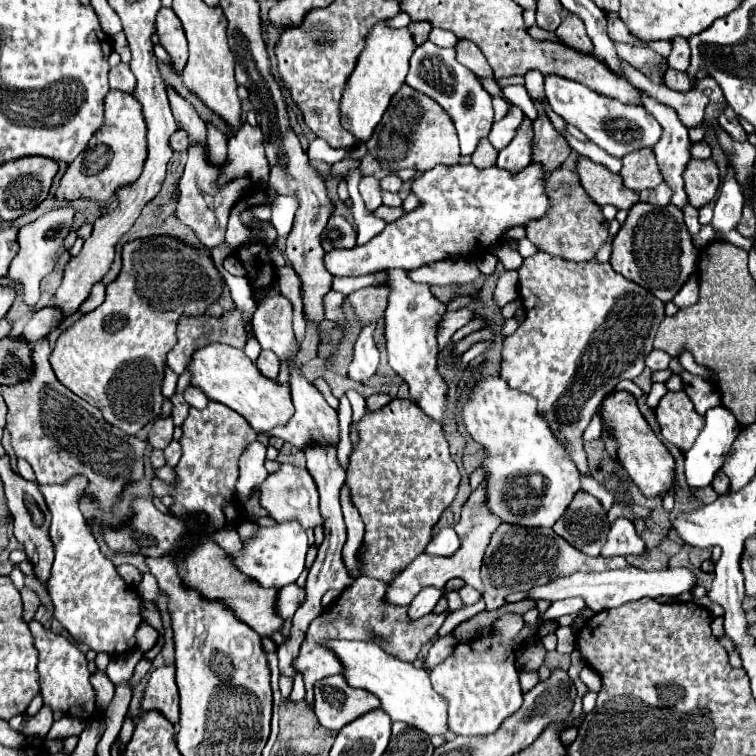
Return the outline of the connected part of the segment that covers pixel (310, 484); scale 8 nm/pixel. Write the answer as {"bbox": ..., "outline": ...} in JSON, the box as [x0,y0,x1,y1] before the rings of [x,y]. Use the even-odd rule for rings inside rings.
{"bbox":[257,463,323,529],"outline":[[[283,463],[275,473],[269,473],[261,485],[257,485],[257,491],[259,505],[275,521],[289,521],[291,517],[295,517],[303,525],[303,529],[315,529],[317,525],[323,525],[323,517],[319,511],[319,493],[313,477],[305,467],[293,467],[289,463]]]}

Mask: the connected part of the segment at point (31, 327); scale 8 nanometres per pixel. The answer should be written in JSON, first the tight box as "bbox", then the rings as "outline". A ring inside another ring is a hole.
{"bbox":[21,305,59,343],"outline":[[[51,305],[45,307],[45,309],[39,309],[31,317],[31,321],[25,325],[25,329],[21,333],[21,339],[27,341],[27,343],[43,339],[55,327],[55,317],[59,317],[59,313],[55,313],[55,309],[51,309]]]}

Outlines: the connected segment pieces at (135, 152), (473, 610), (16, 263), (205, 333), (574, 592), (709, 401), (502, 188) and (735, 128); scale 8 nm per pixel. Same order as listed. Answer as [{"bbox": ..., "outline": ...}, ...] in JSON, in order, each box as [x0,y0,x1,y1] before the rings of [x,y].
[{"bbox":[55,89,147,203],"outline":[[[111,89],[105,95],[105,121],[103,127],[91,137],[87,149],[67,165],[67,171],[55,191],[57,201],[75,201],[75,199],[91,199],[105,203],[109,201],[117,189],[131,185],[143,171],[147,141],[145,141],[145,121],[139,109],[139,101],[133,95]]]},{"bbox":[438,598,485,637],"outline":[[[481,598],[475,604],[470,606],[464,606],[461,609],[455,610],[451,612],[444,623],[442,624],[441,628],[438,631],[438,635],[443,637],[451,631],[461,622],[468,620],[469,618],[475,616],[477,613],[485,610],[485,601]]]},{"bbox":[7,207,75,307],"outline":[[[61,207],[61,209],[53,209],[49,213],[45,213],[43,217],[39,217],[37,221],[25,225],[23,229],[19,229],[17,241],[19,241],[19,253],[15,255],[15,259],[9,265],[9,273],[7,277],[13,283],[19,283],[23,287],[23,301],[29,307],[35,307],[35,303],[39,301],[39,283],[45,275],[49,275],[55,267],[55,253],[59,247],[63,247],[65,239],[69,237],[69,233],[73,231],[73,215],[75,209],[73,207]]]},{"bbox":[167,307,249,375],"outline":[[[233,307],[225,311],[221,317],[199,315],[199,317],[181,317],[177,323],[177,345],[167,353],[167,365],[181,375],[187,365],[187,357],[193,349],[201,349],[201,345],[209,345],[213,341],[227,343],[231,347],[243,349],[249,335],[243,327],[243,313]]]},{"bbox":[527,567,697,613],"outline":[[[625,567],[625,569],[617,569],[617,571],[573,573],[573,575],[567,575],[561,579],[553,579],[547,585],[537,585],[537,587],[529,589],[527,599],[555,601],[555,599],[567,599],[567,597],[581,595],[585,599],[587,607],[593,613],[599,613],[599,611],[613,609],[613,607],[619,607],[629,601],[637,601],[641,597],[651,597],[651,599],[655,599],[659,595],[677,597],[685,591],[691,591],[693,587],[697,587],[697,577],[689,569],[671,569],[669,567],[669,569],[661,569],[661,571],[645,571],[639,567]]]},{"bbox":[681,371,721,415],"outline":[[[681,371],[681,379],[683,379],[683,391],[691,397],[695,411],[699,411],[699,415],[703,415],[707,409],[715,405],[721,405],[717,387],[709,383],[705,377],[697,377],[691,375],[689,371]]]},{"bbox":[325,163,549,277],"outline":[[[537,163],[527,165],[517,175],[499,167],[481,171],[473,165],[437,165],[413,181],[413,193],[421,199],[415,211],[389,223],[381,235],[363,247],[325,253],[325,269],[333,277],[355,277],[389,267],[411,271],[447,257],[477,257],[489,251],[503,237],[505,229],[525,225],[529,219],[537,219],[547,211],[549,197],[543,193],[545,181],[547,177]]]},{"bbox":[717,105,747,141],"outline":[[[729,105],[723,107],[723,111],[721,111],[719,117],[717,117],[717,123],[719,123],[719,127],[723,127],[727,133],[731,133],[731,137],[735,137],[737,141],[745,141],[745,139],[747,139],[745,129],[739,125],[739,121],[737,121],[735,113],[731,113],[731,107],[729,107]]]}]

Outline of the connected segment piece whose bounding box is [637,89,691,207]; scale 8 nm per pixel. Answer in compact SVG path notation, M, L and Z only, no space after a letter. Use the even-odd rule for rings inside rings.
M637 89L637 91L639 91L639 97L641 97L641 105L643 105L643 107L659 121L659 125L663 127L663 135L661 135L661 139L659 139L659 143L655 145L653 151L655 151L657 165L659 165L659 169L661 169L661 175L663 175L665 183L673 189L673 205L683 207L683 205L687 205L687 195L685 195L685 189L683 189L683 177L681 177L681 175L683 175L683 171L685 171L685 167L687 167L687 161L691 159L691 151L689 151L691 141L689 141L687 127L679 121L675 109L671 109L671 107L659 103L655 97L647 95L647 93L641 91L641 89Z

